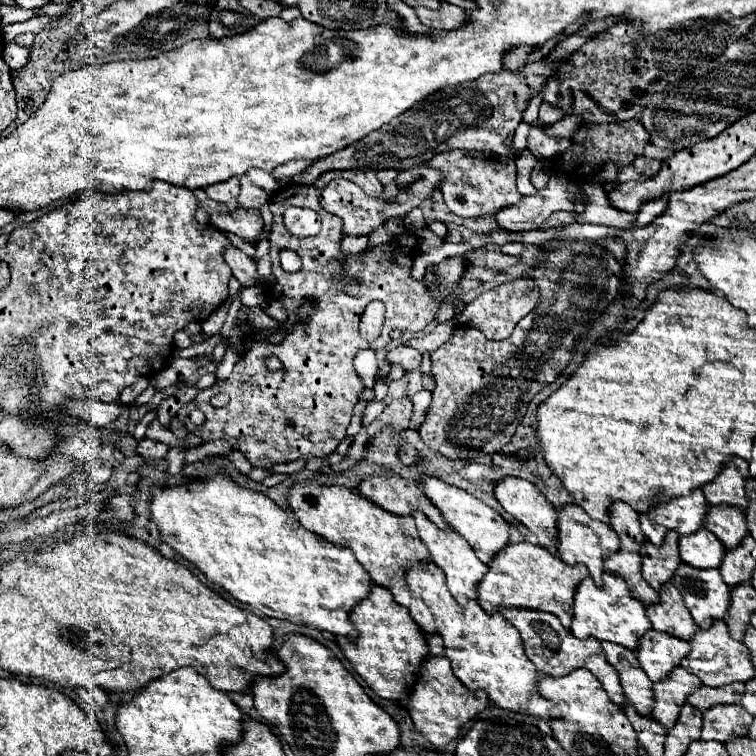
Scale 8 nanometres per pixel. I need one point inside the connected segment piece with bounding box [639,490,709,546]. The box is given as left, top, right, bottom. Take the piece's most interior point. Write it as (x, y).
(685, 515)

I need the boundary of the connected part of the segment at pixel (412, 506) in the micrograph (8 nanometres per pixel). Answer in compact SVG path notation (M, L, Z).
M391 472L363 480L359 484L359 494L395 516L413 516L413 512L421 510L437 528L445 532L449 530L449 524L431 504L431 500L423 494L423 490L413 482L395 478L395 474Z

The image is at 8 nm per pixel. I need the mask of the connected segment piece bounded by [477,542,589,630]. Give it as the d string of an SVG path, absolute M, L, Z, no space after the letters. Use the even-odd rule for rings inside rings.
M531 542L505 546L495 560L489 564L489 572L479 582L479 604L489 606L487 612L497 612L499 608L531 608L555 614L561 624L569 630L573 620L573 596L583 578L587 578L583 566L567 566L549 550L535 546ZM497 608L497 610L495 610Z

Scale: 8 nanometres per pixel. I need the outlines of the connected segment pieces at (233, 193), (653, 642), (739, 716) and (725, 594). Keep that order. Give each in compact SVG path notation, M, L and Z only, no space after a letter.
M229 178L227 182L219 182L219 186L207 186L207 196L217 202L231 202L239 196L239 178Z
M649 630L639 640L637 660L641 662L641 668L653 682L661 682L669 678L669 674L681 664L681 658L689 656L691 644L683 640L675 640L669 634Z
M741 704L731 706L715 706L703 714L703 730L701 740L717 740L721 744L747 736L753 716L743 710Z
M681 564L673 584L681 592L699 628L707 630L715 620L727 620L731 590L723 582L719 570L695 570Z

